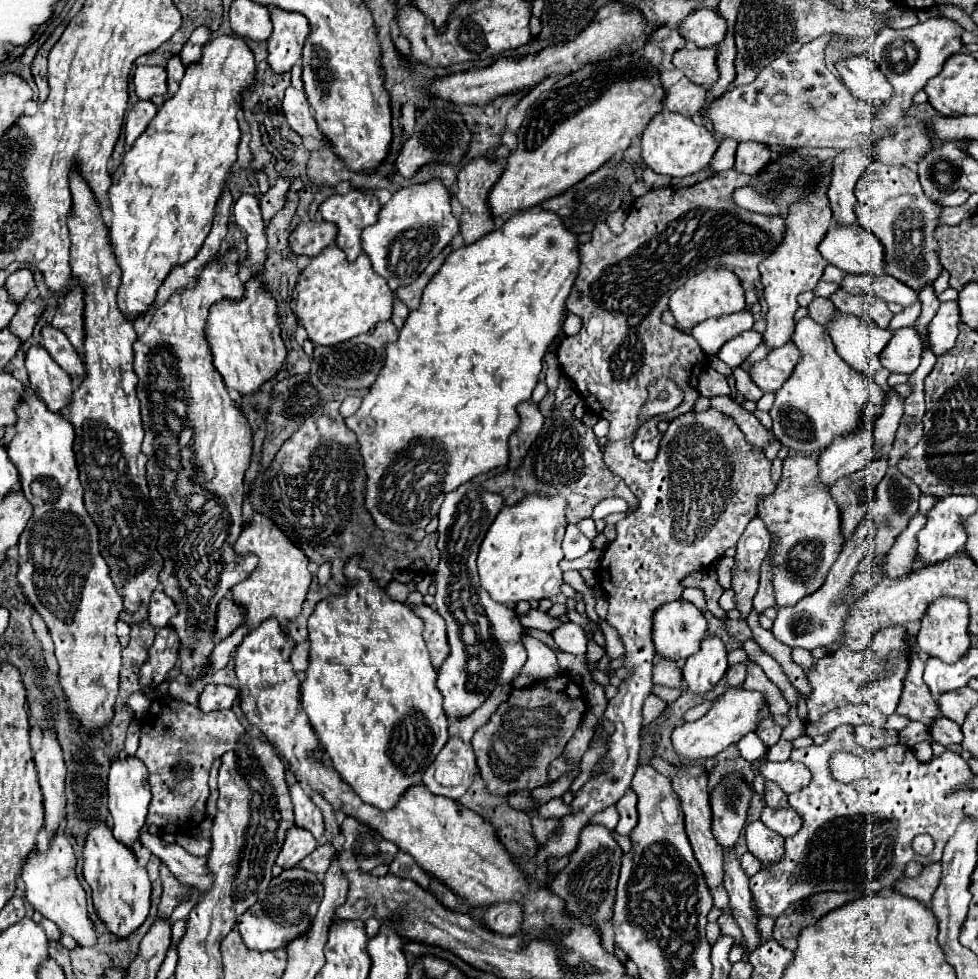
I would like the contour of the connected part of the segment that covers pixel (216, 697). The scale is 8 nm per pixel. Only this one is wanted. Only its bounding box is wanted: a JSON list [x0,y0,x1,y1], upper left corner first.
[198,684,238,712]

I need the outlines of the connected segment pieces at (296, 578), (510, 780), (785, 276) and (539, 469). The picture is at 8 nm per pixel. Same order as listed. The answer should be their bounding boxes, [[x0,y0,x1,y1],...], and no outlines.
[[230,514,312,630],[472,674,586,796],[760,184,832,350],[482,392,638,524]]

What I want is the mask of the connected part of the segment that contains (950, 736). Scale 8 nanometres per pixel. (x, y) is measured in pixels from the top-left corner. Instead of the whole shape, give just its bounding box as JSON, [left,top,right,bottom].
[930,716,962,746]

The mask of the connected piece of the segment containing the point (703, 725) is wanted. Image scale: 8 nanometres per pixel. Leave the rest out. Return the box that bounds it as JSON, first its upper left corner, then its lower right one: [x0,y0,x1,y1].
[672,688,766,760]

